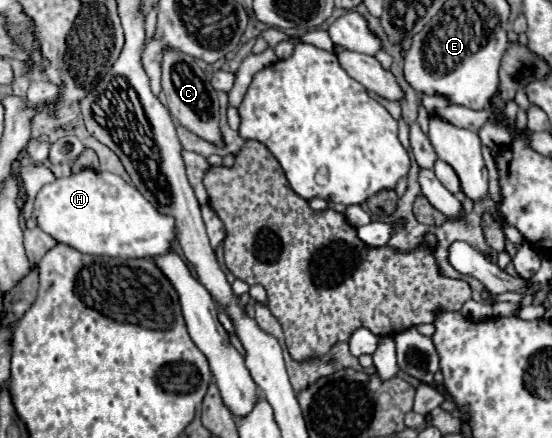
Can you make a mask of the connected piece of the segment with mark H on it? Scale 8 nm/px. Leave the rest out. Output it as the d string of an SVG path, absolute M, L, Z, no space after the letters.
M82 170L68 178L58 178L38 192L34 212L38 226L46 234L84 254L122 260L154 258L166 254L176 240L174 218L158 212L136 186L110 172Z

